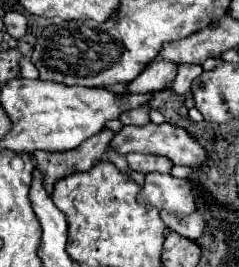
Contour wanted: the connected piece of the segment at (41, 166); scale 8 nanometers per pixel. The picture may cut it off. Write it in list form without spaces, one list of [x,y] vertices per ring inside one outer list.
[[[102,129],[100,133],[86,139],[84,143],[80,143],[80,147],[76,147],[72,151],[62,151],[62,153],[36,151],[34,153],[36,169],[44,175],[42,181],[44,181],[44,189],[48,191],[48,195],[52,195],[54,183],[58,179],[64,179],[72,173],[88,171],[98,161],[102,161],[112,137],[114,137],[114,133],[110,129]]]

